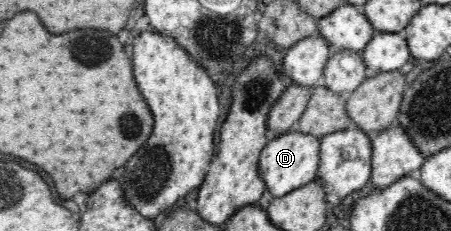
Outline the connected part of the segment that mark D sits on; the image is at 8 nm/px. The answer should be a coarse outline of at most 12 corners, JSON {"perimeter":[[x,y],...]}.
{"perimeter":[[292,128],[268,141],[266,199],[315,180],[320,139]]}

